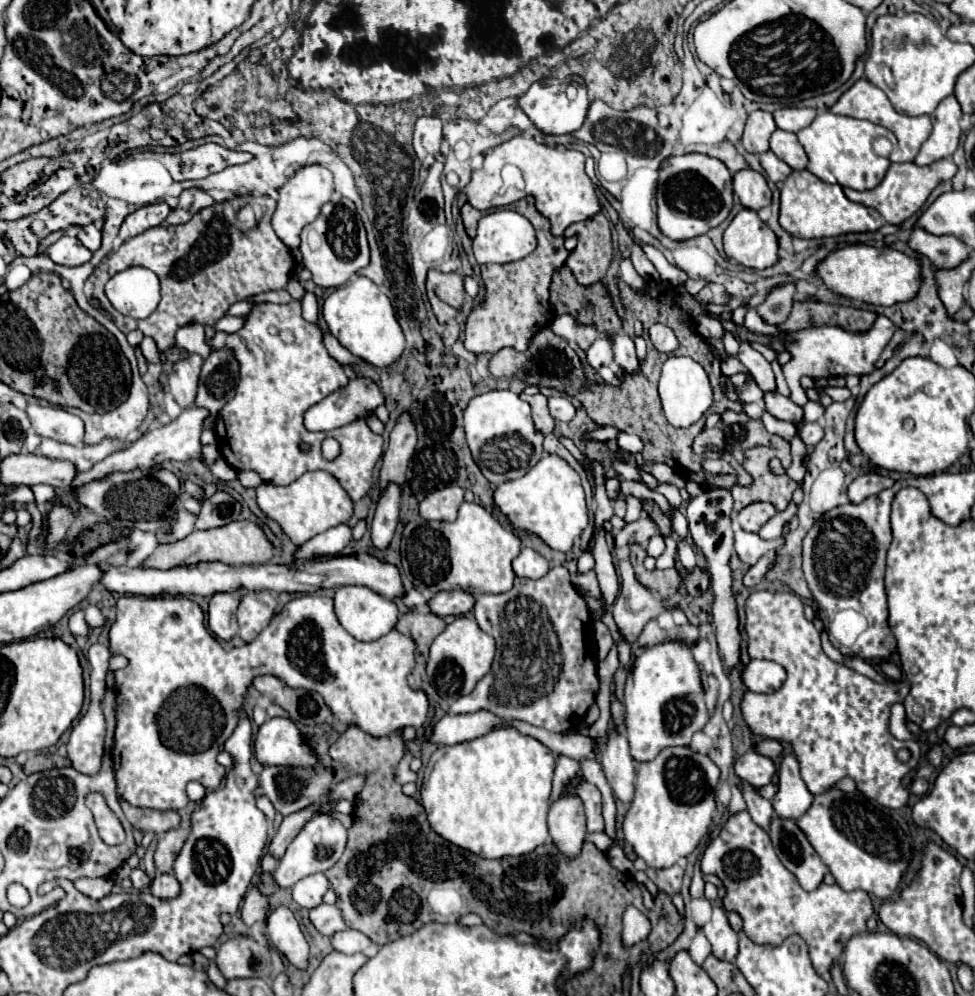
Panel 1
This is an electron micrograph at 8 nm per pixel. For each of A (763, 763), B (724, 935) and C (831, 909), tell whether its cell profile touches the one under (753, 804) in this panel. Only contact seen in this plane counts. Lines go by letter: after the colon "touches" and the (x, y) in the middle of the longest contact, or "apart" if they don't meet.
A: touches (749, 782)
B: apart
C: touches (755, 822)

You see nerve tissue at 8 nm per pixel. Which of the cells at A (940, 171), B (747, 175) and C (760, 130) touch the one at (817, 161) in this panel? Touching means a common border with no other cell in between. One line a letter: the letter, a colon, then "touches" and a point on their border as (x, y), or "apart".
A: touches (870, 188)
B: apart
C: apart

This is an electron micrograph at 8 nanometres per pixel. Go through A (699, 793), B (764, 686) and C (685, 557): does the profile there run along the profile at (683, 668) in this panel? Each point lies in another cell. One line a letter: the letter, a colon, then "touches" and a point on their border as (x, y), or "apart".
A: touches (661, 750)
B: apart
C: apart

